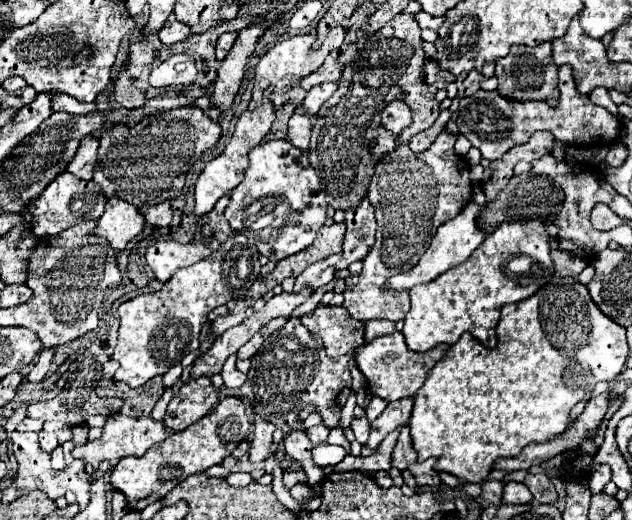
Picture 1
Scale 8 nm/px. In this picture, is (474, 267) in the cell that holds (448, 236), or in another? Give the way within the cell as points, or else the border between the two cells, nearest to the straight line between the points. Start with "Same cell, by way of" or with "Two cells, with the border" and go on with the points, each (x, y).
Two cells, with the border (410, 291), (417, 284), (432, 282), (441, 274), (445, 274), (450, 269), (466, 262), (469, 256), (485, 241), (486, 235)

